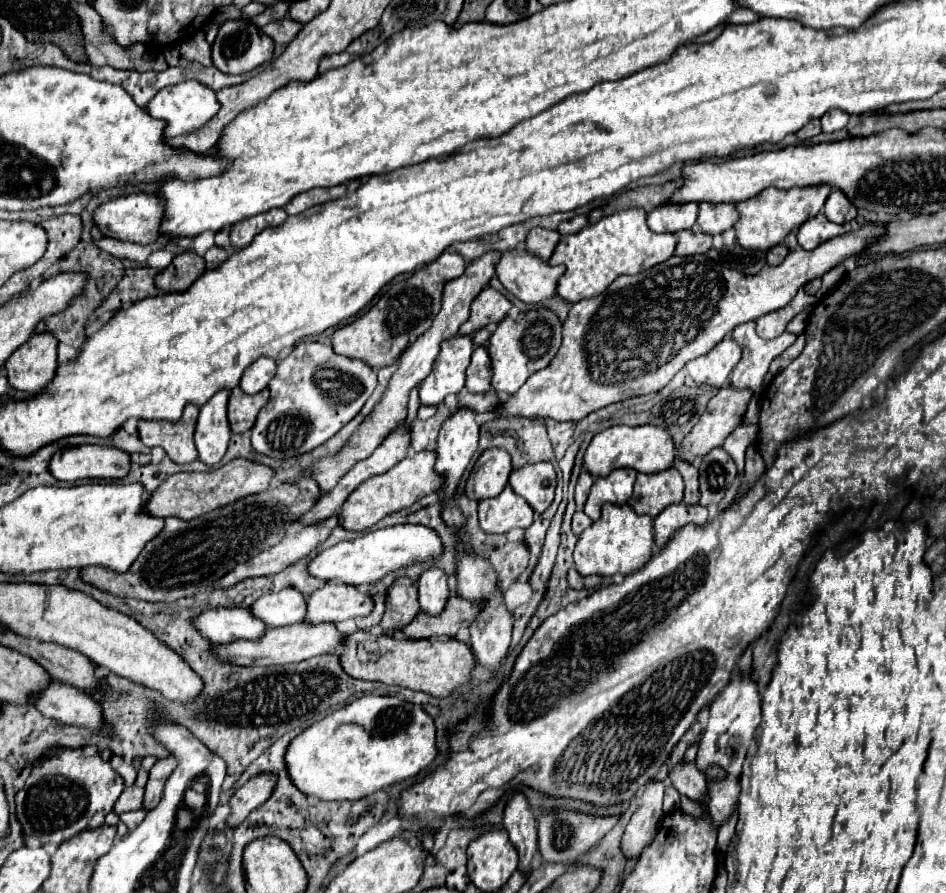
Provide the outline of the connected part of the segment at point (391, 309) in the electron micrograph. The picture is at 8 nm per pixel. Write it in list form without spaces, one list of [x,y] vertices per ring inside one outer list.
[[[446,250],[440,254],[440,258],[416,270],[410,278],[394,282],[366,314],[358,316],[354,322],[346,326],[340,326],[332,334],[334,350],[342,356],[364,360],[374,370],[396,364],[402,352],[408,348],[408,344],[412,344],[418,336],[422,336],[430,328],[434,316],[440,312],[444,284],[462,276],[464,268],[466,268],[464,258],[458,252]]]

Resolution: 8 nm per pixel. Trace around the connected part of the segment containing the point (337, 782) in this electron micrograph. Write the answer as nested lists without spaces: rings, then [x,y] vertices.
[[[362,696],[298,734],[284,762],[300,792],[320,800],[360,800],[416,776],[436,758],[436,752],[434,722],[418,704],[396,696]]]

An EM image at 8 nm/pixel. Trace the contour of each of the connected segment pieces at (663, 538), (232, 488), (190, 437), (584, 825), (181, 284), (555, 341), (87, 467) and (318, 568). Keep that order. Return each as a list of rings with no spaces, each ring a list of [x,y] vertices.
[[[682,502],[672,504],[654,518],[654,544],[662,548],[678,528],[690,522],[702,526],[706,524],[706,520],[708,520],[708,510],[700,504],[694,504],[694,506],[688,506]]]
[[[236,458],[236,460],[224,464],[218,470],[214,468],[214,470],[208,470],[208,472],[172,474],[152,492],[150,500],[144,506],[144,512],[158,516],[158,518],[176,516],[180,520],[192,520],[200,514],[206,514],[206,512],[222,508],[230,502],[236,502],[238,498],[264,492],[270,486],[272,478],[274,478],[272,468],[268,468],[264,464],[250,462],[250,460],[242,460],[242,458]]]
[[[188,404],[184,408],[184,416],[178,422],[140,420],[138,434],[146,446],[150,448],[162,446],[172,462],[188,464],[198,458],[198,452],[194,446],[196,420],[198,420],[198,406]]]
[[[558,810],[556,814],[542,814],[538,822],[538,846],[544,862],[572,862],[580,854],[592,850],[616,824],[616,816],[588,816],[588,814],[572,814],[570,810]]]
[[[188,250],[178,254],[168,268],[156,274],[156,286],[160,292],[184,292],[204,270],[204,258]]]
[[[540,308],[540,310],[520,312],[516,318],[506,316],[488,340],[488,354],[492,360],[492,374],[494,374],[492,388],[496,392],[506,392],[506,394],[520,390],[520,386],[534,372],[550,364],[560,344],[562,344],[562,322],[552,310]]]
[[[106,446],[68,448],[52,456],[50,472],[54,478],[64,482],[76,482],[84,478],[122,480],[130,472],[130,454]]]
[[[406,524],[406,526],[392,526],[384,530],[374,530],[366,532],[356,540],[348,542],[338,542],[336,546],[330,546],[316,554],[308,564],[306,570],[310,576],[318,580],[332,580],[332,582],[342,582],[342,584],[352,584],[352,586],[362,586],[362,584],[372,584],[378,578],[386,576],[392,570],[404,568],[412,562],[420,562],[424,558],[434,558],[442,552],[440,538],[430,532],[430,528],[424,528],[420,524]]]

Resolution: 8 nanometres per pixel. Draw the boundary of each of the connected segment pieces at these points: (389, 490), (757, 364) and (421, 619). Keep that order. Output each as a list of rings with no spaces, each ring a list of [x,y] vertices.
[[[428,450],[414,452],[414,454],[406,456],[404,460],[400,460],[400,464],[390,468],[386,474],[372,476],[372,480],[366,480],[364,484],[360,484],[346,498],[346,502],[340,506],[340,510],[336,512],[336,518],[340,520],[340,526],[346,528],[346,530],[364,532],[370,526],[374,526],[376,522],[380,522],[384,516],[394,514],[398,510],[404,510],[404,508],[412,506],[416,500],[420,500],[420,498],[424,498],[432,492],[438,492],[440,490],[440,480],[436,480],[434,462],[436,462],[434,452],[428,452]]]
[[[754,322],[734,328],[732,338],[742,348],[742,360],[736,364],[730,384],[734,388],[752,388],[756,392],[762,386],[762,378],[768,372],[770,362],[796,342],[796,336],[788,332],[774,340],[764,340],[756,334]]]
[[[452,596],[438,616],[418,612],[416,618],[402,628],[402,634],[410,640],[424,640],[424,638],[436,640],[442,636],[454,638],[458,628],[468,626],[476,618],[476,612],[480,612],[480,604]]]

